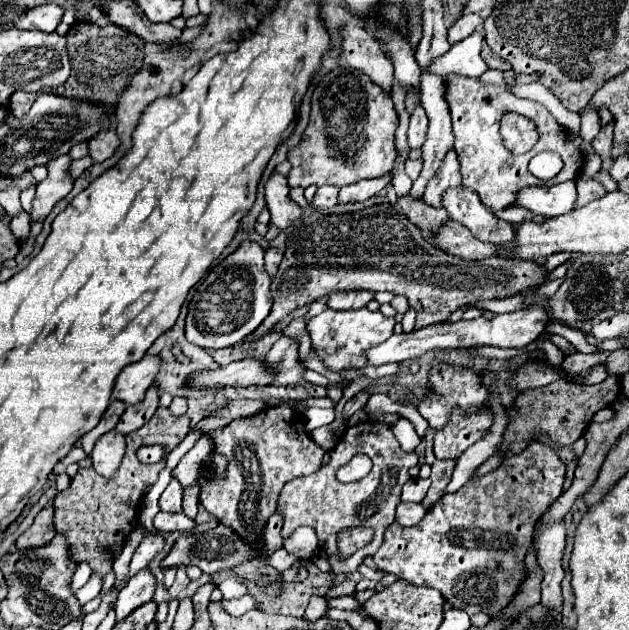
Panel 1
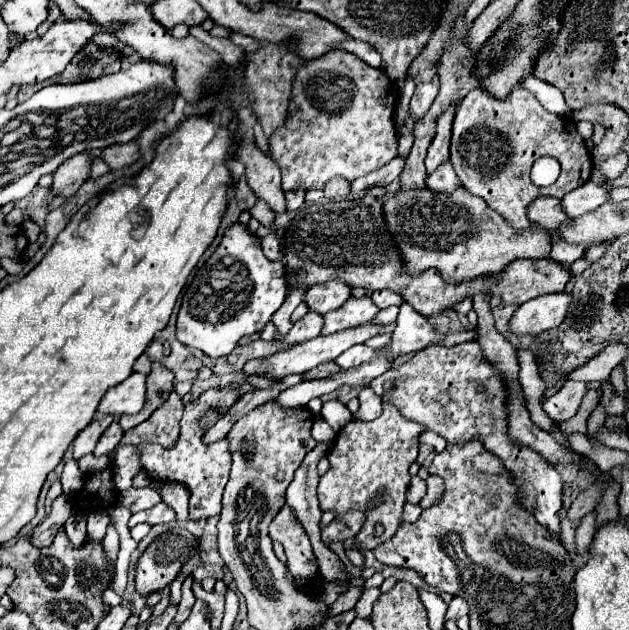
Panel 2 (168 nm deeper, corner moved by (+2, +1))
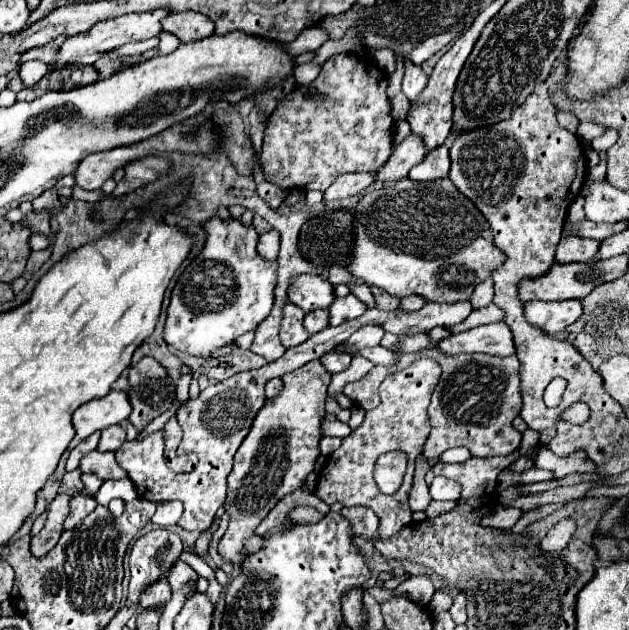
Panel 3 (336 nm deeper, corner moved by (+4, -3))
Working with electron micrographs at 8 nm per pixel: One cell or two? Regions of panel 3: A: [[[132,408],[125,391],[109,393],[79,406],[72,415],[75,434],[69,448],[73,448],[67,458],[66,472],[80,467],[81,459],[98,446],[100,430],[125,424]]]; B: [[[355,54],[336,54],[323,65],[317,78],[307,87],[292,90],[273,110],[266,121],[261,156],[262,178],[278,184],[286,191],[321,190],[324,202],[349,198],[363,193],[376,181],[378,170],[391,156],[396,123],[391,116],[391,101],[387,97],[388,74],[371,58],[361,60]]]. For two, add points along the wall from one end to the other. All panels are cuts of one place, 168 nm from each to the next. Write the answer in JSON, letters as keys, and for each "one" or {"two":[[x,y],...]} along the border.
{"A":{"two":[[99,431],[95,431],[72,447]]},"B":{"two":[[377,170],[343,173],[324,190],[324,193]]}}

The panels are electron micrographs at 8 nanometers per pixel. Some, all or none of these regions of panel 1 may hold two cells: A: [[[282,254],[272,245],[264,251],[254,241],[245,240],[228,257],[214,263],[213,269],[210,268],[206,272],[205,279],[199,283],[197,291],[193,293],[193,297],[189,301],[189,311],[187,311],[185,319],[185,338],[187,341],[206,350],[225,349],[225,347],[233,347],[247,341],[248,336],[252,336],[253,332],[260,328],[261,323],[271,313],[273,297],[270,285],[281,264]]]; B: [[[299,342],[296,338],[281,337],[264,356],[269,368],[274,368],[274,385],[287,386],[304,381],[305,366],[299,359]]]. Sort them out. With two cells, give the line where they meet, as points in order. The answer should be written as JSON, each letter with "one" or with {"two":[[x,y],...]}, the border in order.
{"A":{"two":[[264,251],[264,268],[272,278]]},"B":"one"}

